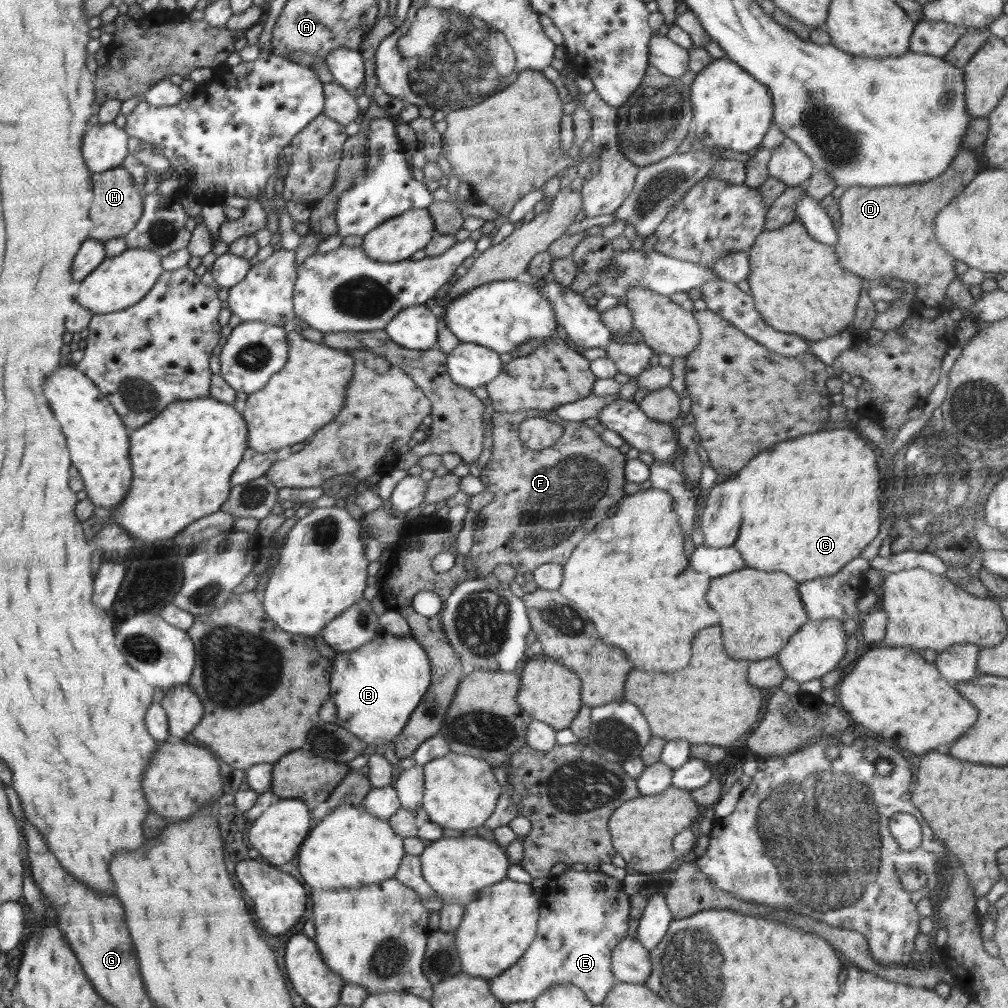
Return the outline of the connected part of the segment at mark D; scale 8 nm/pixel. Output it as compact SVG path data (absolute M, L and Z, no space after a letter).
M960 146L950 166L932 180L911 185L851 186L839 191L841 226L833 246L839 265L872 283L895 278L917 284L918 291L912 304L914 310L942 306L948 284L958 276L954 270L957 259L937 241L935 218L972 182L976 173L977 155L972 149Z

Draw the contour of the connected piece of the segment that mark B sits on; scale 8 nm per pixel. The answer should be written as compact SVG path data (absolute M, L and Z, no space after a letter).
M376 634L366 644L350 652L338 652L332 663L332 702L337 708L335 724L349 730L361 741L377 747L393 741L402 732L412 711L418 706L431 683L430 659L412 636Z

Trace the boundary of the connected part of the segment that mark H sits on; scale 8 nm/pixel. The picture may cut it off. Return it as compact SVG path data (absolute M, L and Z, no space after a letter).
M116 167L103 173L95 173L94 202L91 205L91 222L94 228L91 230L90 238L103 243L118 237L125 237L143 216L143 193L142 189L134 182L130 171L124 167Z

